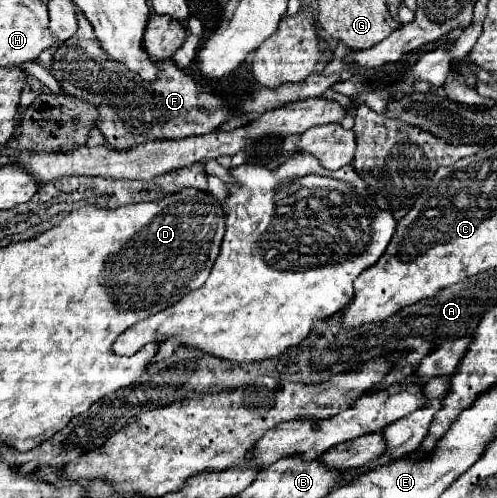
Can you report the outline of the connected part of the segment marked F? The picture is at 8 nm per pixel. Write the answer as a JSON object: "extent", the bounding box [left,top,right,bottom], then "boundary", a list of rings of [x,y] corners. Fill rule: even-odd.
{"extent":[52,56,230,150],"boundary":[[[62,56],[54,58],[52,74],[64,92],[78,98],[88,98],[92,104],[100,106],[98,128],[106,136],[108,146],[114,150],[128,150],[134,144],[142,144],[148,140],[206,134],[218,128],[226,120],[226,112],[230,110],[230,106],[222,98],[202,92],[198,84],[174,64],[172,58],[162,62],[158,80],[150,84],[138,80],[138,76],[130,76],[130,72],[122,68],[122,64],[114,64],[112,60],[70,60]]]}

